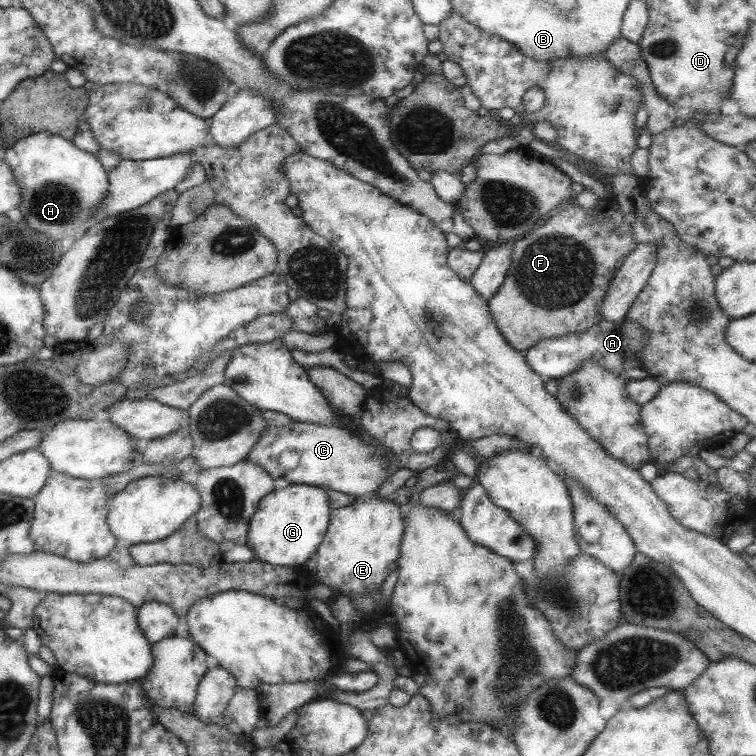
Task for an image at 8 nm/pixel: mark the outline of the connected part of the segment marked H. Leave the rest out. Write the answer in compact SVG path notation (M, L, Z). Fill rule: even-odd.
M40 132L16 141L3 159L21 191L22 224L61 241L81 236L94 223L90 218L109 190L108 171L95 154L76 148L67 137Z

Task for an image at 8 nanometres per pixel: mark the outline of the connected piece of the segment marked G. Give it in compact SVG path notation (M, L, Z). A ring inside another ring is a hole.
M278 484L276 489L268 493L256 509L256 513L250 519L247 533L248 549L254 551L257 561L276 567L303 568L313 552L319 548L325 533L332 508L328 502L328 494L320 487L305 484Z

